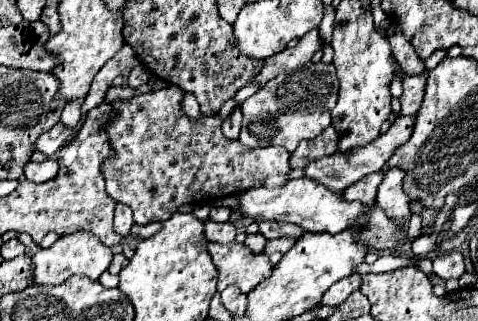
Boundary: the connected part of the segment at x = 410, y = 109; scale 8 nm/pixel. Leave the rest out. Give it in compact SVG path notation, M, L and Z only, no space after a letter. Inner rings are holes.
M428 73L414 75L414 77L406 77L402 81L402 87L404 87L404 95L400 97L402 115L416 115L416 111L422 105L422 99L424 99L426 79L428 79Z

